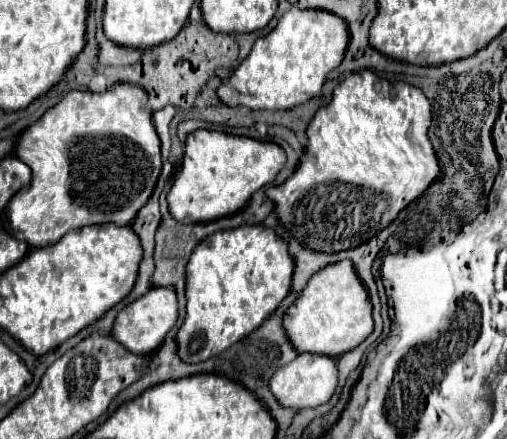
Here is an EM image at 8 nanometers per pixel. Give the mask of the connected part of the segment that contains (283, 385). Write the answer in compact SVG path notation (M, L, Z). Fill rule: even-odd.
M299 354L293 362L281 366L273 374L269 388L273 390L273 394L281 402L281 406L291 406L295 410L317 408L317 406L329 402L329 398L333 396L333 392L337 388L337 378L339 378L339 370L337 370L335 358L323 356L323 354Z

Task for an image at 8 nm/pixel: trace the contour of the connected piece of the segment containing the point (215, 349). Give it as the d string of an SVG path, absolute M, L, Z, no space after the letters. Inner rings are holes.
M239 226L237 230L225 230L221 234L211 234L193 250L187 266L187 318L177 332L179 356L187 364L205 362L233 344L237 344L247 334L255 332L283 302L291 290L291 278L295 270L295 260L289 254L287 242L277 236L275 230L265 226Z

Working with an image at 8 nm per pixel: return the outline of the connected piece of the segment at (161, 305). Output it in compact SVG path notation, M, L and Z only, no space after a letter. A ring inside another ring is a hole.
M153 286L149 290L149 294L141 296L137 302L125 306L117 314L117 320L113 326L113 338L119 340L123 346L127 346L127 350L131 350L133 354L135 352L137 354L151 354L153 350L157 350L161 346L167 332L175 326L177 312L179 312L179 304L177 304L175 290L169 286Z

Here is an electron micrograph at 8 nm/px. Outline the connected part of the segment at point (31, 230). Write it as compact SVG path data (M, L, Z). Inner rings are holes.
M117 84L101 94L73 90L57 106L47 110L23 132L17 146L17 158L31 168L33 180L29 190L23 190L7 206L11 234L25 240L31 248L45 248L57 242L69 230L89 224L131 224L141 206L145 206L153 194L161 174L161 142L151 114L147 92L137 84Z

